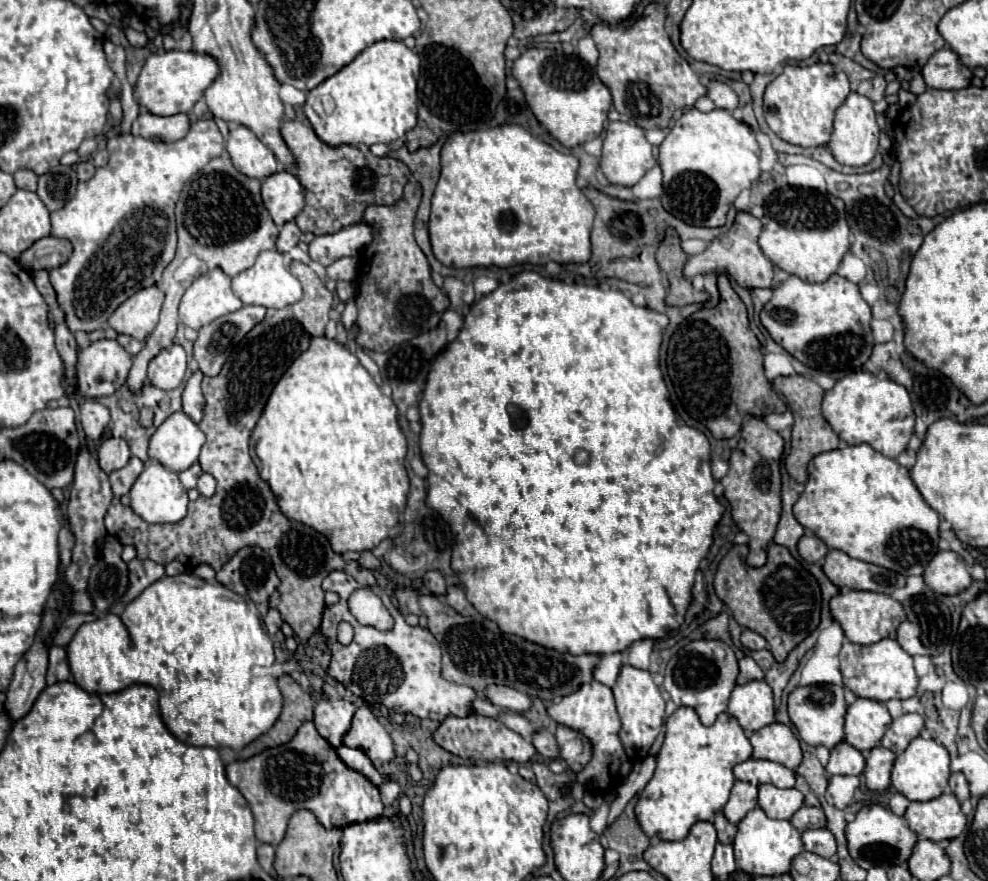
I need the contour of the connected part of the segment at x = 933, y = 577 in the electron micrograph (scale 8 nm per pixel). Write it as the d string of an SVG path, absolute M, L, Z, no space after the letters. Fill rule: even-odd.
M937 552L923 572L925 584L937 594L959 594L971 584L963 558L955 552Z

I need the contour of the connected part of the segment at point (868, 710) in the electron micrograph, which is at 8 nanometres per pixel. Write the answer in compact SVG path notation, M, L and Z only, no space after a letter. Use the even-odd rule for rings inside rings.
M857 698L845 714L845 742L861 752L875 748L891 724L889 710L883 702Z

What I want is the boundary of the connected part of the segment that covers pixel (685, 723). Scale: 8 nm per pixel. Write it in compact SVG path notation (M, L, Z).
M677 708L665 724L665 742L657 754L657 768L639 794L635 814L647 836L683 840L699 820L713 816L727 804L735 776L733 766L751 758L751 742L731 714L719 714L713 726L703 726L693 708Z

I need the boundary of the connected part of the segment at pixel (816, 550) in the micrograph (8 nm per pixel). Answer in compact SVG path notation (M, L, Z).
M801 536L801 540L799 540L799 556L803 560L817 564L817 562L821 562L825 558L825 554L827 554L827 546L825 546L823 540L819 540L815 536Z

